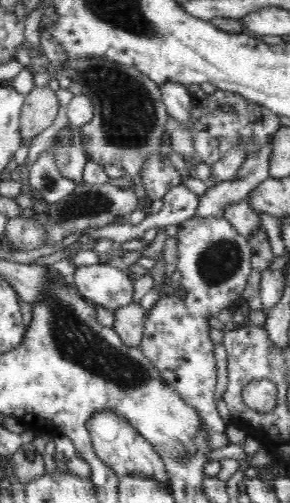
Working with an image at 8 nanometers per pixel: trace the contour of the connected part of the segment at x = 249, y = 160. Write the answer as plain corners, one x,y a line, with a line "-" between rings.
270,141
265,147
261,146
255,155
248,156
233,179
223,181
223,183
208,189
200,197
199,206
193,216
198,218
219,217
223,215
229,205
246,200
259,183
270,177
269,167
272,151
272,141

